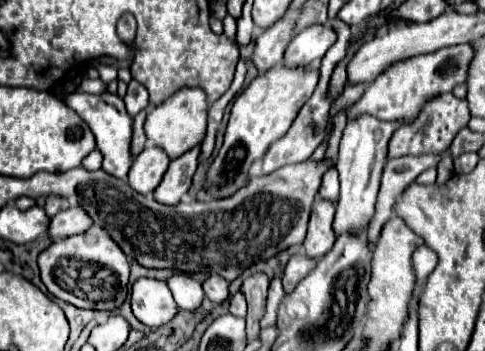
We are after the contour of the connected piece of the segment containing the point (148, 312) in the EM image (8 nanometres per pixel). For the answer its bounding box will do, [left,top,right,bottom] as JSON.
[132,278,178,328]

